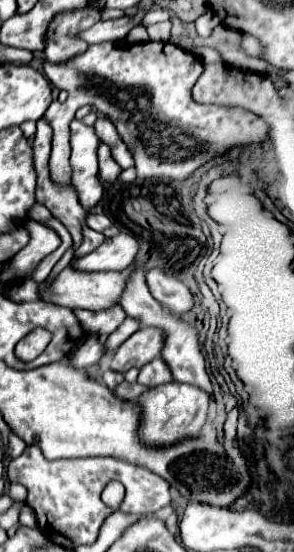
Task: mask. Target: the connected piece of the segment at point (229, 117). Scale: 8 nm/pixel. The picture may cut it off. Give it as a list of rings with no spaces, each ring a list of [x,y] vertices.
[[[114,43],[90,45],[86,53],[68,61],[68,65],[44,63],[44,75],[56,87],[68,87],[68,99],[63,103],[52,101],[42,119],[52,127],[52,153],[50,153],[50,173],[58,185],[70,185],[70,121],[82,105],[94,105],[98,113],[108,115],[116,125],[122,141],[128,145],[140,179],[166,177],[176,181],[186,181],[198,167],[212,161],[216,155],[224,155],[232,147],[256,145],[268,141],[270,125],[244,109],[224,109],[220,105],[200,105],[192,99],[192,85],[204,71],[202,61],[172,43],[132,43],[132,47],[114,47]]]

